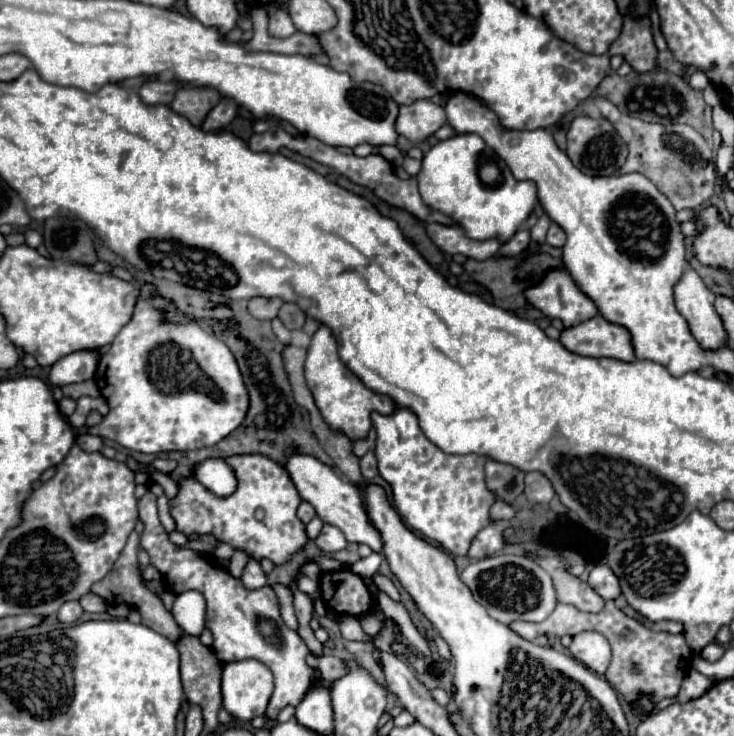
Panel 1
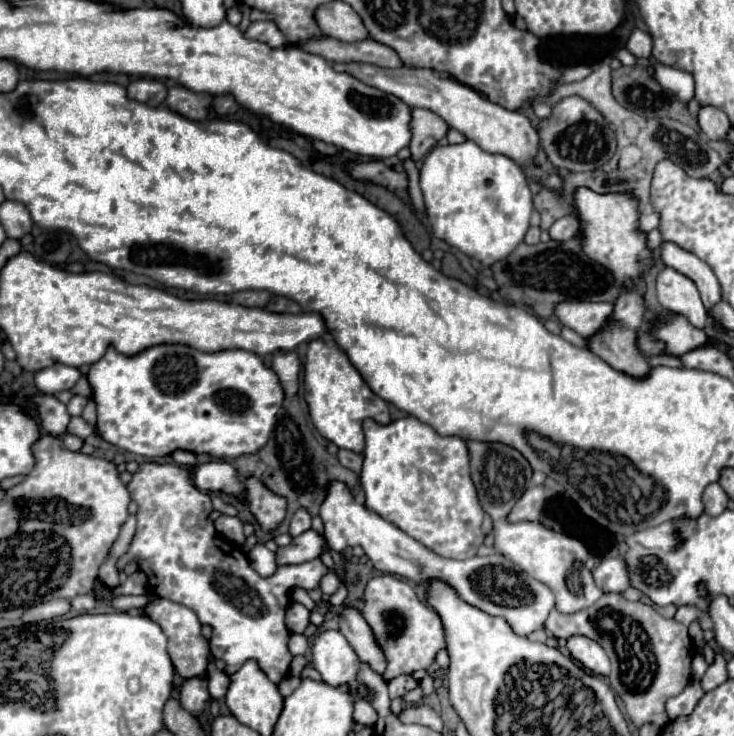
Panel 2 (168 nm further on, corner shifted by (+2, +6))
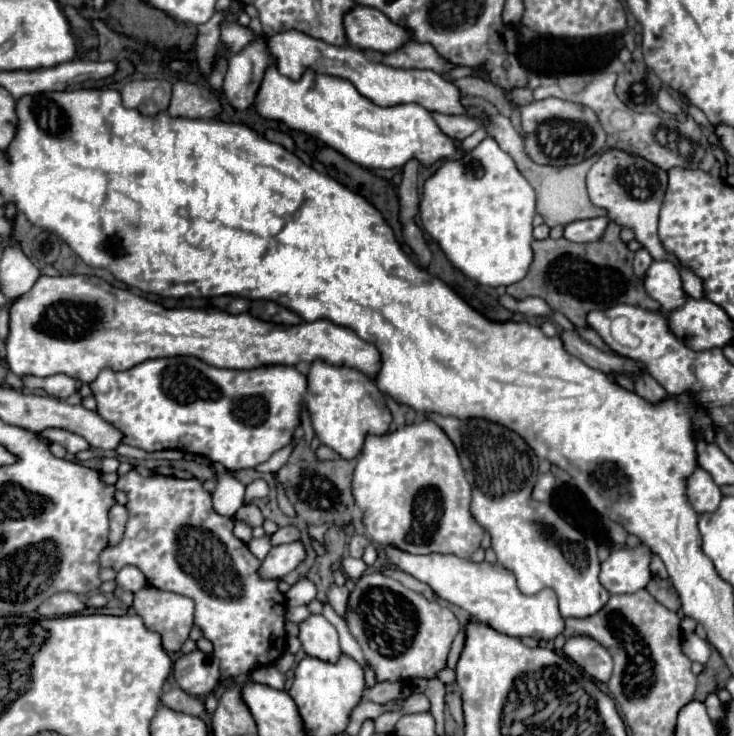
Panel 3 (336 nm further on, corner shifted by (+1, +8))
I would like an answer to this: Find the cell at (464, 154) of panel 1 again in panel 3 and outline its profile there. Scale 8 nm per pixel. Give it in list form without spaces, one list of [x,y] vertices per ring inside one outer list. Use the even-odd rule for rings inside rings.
[[[488,136],[484,142],[480,142],[478,148],[474,148],[464,160],[450,160],[444,162],[432,178],[424,184],[424,194],[420,200],[420,218],[424,230],[440,244],[446,258],[452,262],[456,270],[460,270],[468,280],[478,282],[480,286],[498,288],[498,286],[510,286],[520,282],[532,260],[532,220],[534,220],[534,190],[530,188],[528,180],[516,170],[514,160],[502,152],[492,136]],[[470,158],[476,158],[482,168],[484,176],[476,178],[470,170]]]

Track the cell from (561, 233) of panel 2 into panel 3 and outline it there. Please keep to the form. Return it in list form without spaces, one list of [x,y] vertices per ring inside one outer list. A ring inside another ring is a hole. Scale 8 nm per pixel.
[[[592,218],[592,220],[576,220],[564,228],[564,238],[572,242],[594,242],[600,240],[608,228],[610,218]]]

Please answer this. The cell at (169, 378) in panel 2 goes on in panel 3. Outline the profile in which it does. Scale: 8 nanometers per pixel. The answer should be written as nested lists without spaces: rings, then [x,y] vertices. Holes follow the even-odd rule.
[[[192,356],[146,360],[126,372],[102,370],[90,384],[98,402],[98,414],[124,432],[124,444],[154,452],[174,448],[184,454],[206,456],[210,462],[226,470],[256,468],[266,462],[276,450],[290,444],[296,426],[300,424],[304,394],[308,380],[294,366],[264,366],[254,370],[220,370]]]

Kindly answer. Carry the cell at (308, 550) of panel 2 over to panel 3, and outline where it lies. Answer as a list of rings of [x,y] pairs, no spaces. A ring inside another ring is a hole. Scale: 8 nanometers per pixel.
[[[292,542],[292,544],[282,544],[282,546],[274,546],[266,560],[260,562],[258,574],[266,580],[280,580],[284,578],[290,570],[294,570],[306,556],[306,550],[300,542]]]

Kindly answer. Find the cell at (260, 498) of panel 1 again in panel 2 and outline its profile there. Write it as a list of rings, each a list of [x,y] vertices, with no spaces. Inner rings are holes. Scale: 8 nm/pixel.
[[[249,482],[247,504],[263,532],[277,530],[287,514],[285,498],[277,498],[277,494],[273,494],[271,490],[265,490],[261,482]]]

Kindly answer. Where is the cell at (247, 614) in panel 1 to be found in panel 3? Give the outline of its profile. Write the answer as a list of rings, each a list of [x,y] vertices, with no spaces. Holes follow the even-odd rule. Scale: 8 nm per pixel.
[[[130,470],[126,476],[120,476],[118,482],[116,482],[116,488],[126,492],[126,512],[128,512],[128,522],[126,522],[126,532],[122,536],[122,540],[114,546],[114,544],[108,544],[102,554],[100,554],[100,566],[102,568],[112,568],[112,570],[120,570],[128,564],[140,568],[148,580],[148,584],[156,586],[158,590],[168,590],[168,592],[176,592],[176,594],[182,594],[182,596],[188,596],[194,600],[194,624],[202,630],[204,638],[208,638],[214,646],[214,654],[218,656],[220,660],[220,674],[222,678],[236,678],[238,674],[242,672],[252,672],[256,666],[264,666],[264,664],[274,664],[280,654],[284,652],[284,646],[286,646],[286,634],[284,634],[284,608],[286,608],[286,600],[284,600],[284,594],[278,590],[278,580],[262,580],[258,576],[258,566],[260,566],[260,560],[248,550],[248,546],[238,540],[234,534],[232,534],[232,528],[234,528],[234,518],[228,518],[228,516],[220,516],[214,508],[212,508],[212,494],[208,494],[200,480],[196,478],[168,478],[168,476],[152,476],[152,478],[146,478],[146,476],[140,476],[136,470]]]

